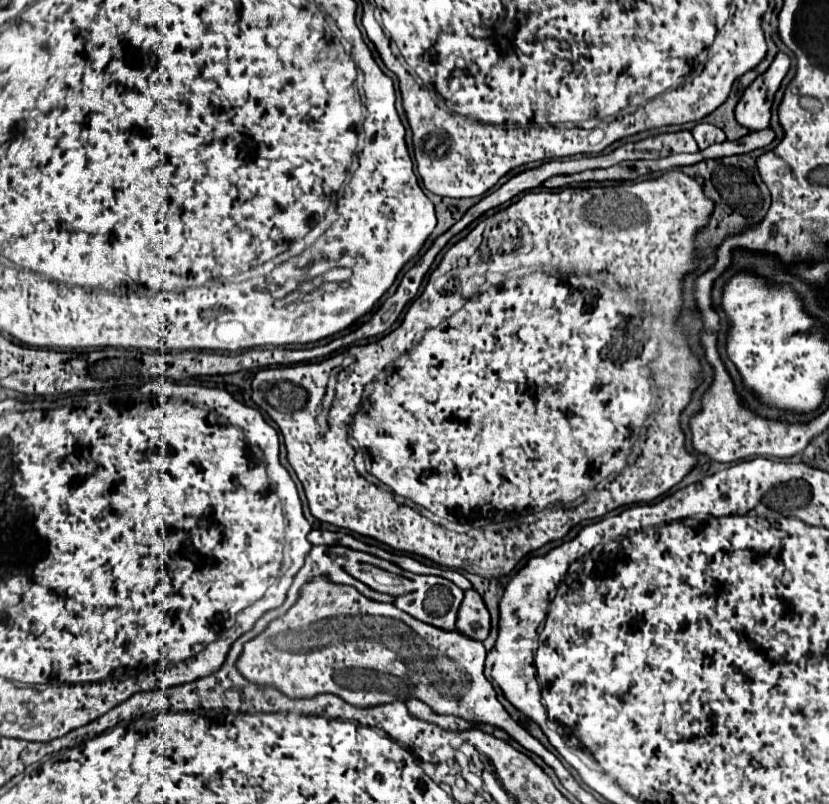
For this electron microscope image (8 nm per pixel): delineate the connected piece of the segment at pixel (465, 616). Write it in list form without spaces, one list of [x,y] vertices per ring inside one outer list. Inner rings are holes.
[[[475,588],[465,592],[465,598],[463,598],[463,602],[459,606],[459,614],[457,614],[457,628],[459,628],[459,632],[463,632],[475,640],[485,640],[489,634],[489,628],[491,628],[489,610]]]

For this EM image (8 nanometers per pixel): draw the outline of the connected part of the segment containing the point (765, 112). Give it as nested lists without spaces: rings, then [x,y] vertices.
[[[777,52],[771,66],[759,74],[747,90],[743,90],[743,98],[739,98],[735,106],[735,120],[749,130],[765,130],[771,118],[773,96],[789,70],[789,56]]]

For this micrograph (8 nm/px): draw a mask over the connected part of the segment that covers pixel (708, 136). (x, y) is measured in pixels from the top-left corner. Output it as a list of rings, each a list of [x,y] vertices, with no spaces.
[[[705,122],[695,124],[693,130],[691,130],[691,134],[695,136],[695,140],[697,140],[697,144],[699,144],[701,150],[707,148],[707,146],[711,146],[711,144],[715,144],[715,142],[723,142],[725,140],[725,134],[719,128],[715,128],[713,124],[705,124]]]

